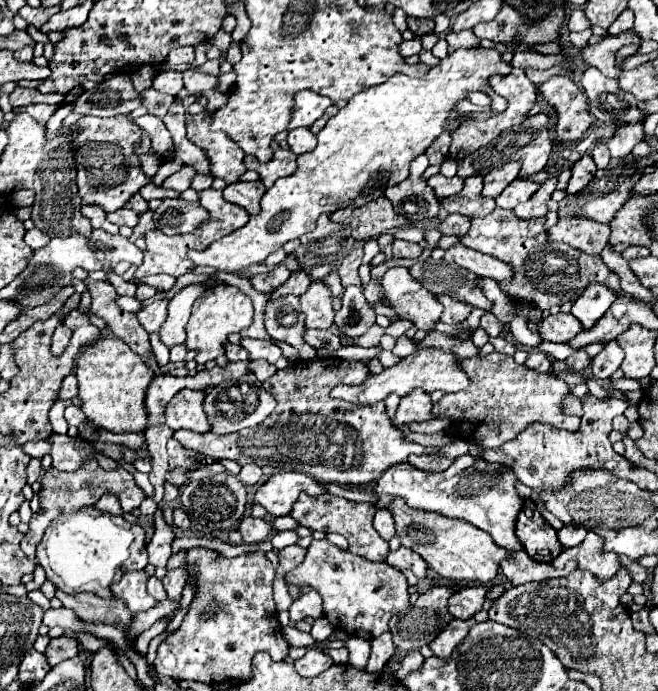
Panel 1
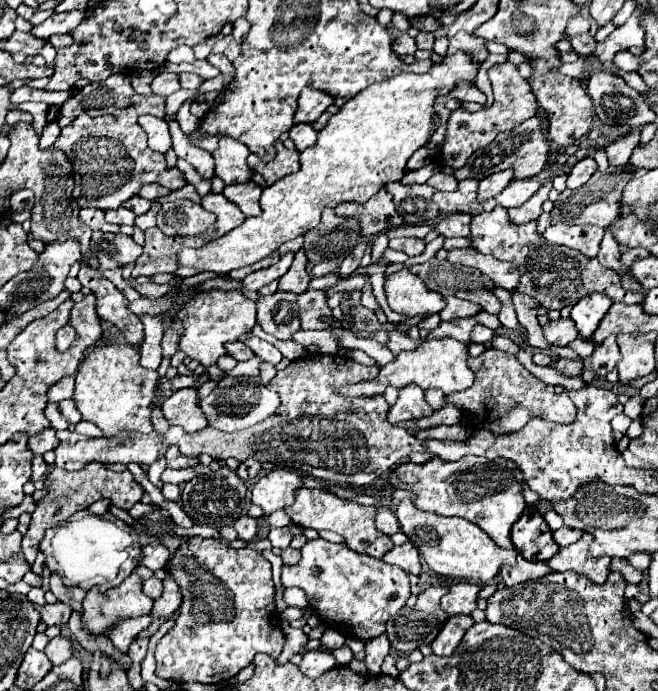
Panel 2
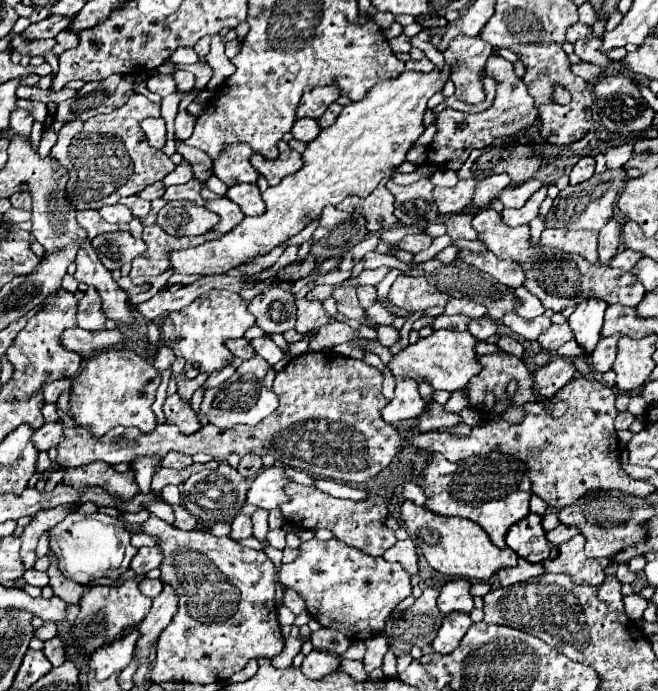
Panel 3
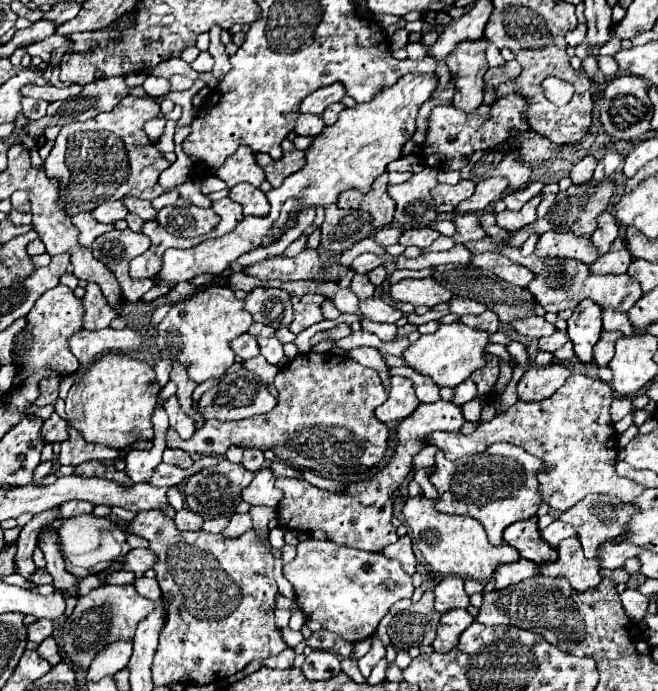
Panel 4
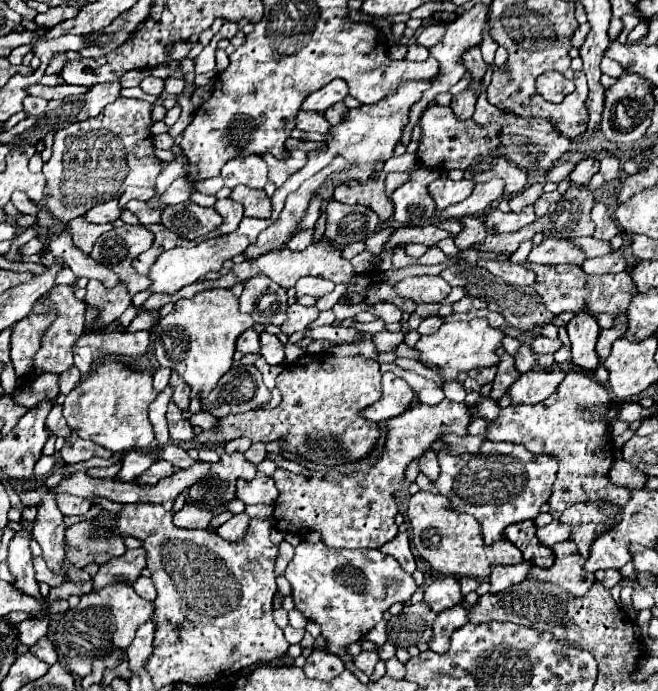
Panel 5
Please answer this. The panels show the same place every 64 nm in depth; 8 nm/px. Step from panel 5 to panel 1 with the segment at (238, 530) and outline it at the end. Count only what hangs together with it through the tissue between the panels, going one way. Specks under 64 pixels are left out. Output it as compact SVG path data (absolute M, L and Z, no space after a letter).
M246 516L240 520L240 526L238 526L240 534L242 534L242 540L246 544L254 544L254 542L262 542L268 538L272 526L268 522L264 522L262 518L252 518L252 516Z

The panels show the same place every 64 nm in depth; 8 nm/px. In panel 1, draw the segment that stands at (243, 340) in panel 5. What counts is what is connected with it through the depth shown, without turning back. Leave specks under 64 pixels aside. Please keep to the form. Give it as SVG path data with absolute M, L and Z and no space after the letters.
M226 342L226 344L224 344L224 350L226 350L228 360L232 360L232 362L236 362L236 360L248 360L248 358L250 358L250 354L246 354L240 344Z

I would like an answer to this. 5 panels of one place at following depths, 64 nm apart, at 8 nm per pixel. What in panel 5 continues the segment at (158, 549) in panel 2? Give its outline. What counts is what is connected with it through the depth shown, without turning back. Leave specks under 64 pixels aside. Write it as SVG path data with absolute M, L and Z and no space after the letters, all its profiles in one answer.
M142 548L126 550L122 556L114 556L110 564L100 566L98 574L94 576L94 590L104 588L106 584L112 584L112 582L132 584L140 576L140 570L144 566L146 566L146 554Z

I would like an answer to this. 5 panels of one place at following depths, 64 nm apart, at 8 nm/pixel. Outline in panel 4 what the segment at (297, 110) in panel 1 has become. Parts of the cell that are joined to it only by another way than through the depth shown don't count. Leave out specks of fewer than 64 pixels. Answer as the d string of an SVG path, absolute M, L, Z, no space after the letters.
M330 84L330 86L324 86L324 88L318 88L316 92L312 92L310 96L306 96L300 104L300 112L310 112L310 114L322 114L330 104L334 102L340 102L342 98L346 96L346 90L344 90L344 84Z

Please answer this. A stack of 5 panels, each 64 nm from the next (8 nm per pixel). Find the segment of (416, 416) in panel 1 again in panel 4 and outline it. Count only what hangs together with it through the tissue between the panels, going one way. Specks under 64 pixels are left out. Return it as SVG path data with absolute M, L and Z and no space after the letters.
M392 376L390 378L390 392L388 392L388 400L378 406L374 410L376 418L380 422L396 422L402 420L404 416L408 416L410 412L414 412L414 408L418 406L418 398L414 394L412 382L408 378L400 378L400 376Z

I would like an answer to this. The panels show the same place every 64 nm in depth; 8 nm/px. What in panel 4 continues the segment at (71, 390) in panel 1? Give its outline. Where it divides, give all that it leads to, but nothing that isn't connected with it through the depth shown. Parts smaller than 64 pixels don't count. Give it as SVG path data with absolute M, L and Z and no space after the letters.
M42 378L40 380L40 396L34 404L36 406L54 404L58 400L58 384L60 384L60 378Z

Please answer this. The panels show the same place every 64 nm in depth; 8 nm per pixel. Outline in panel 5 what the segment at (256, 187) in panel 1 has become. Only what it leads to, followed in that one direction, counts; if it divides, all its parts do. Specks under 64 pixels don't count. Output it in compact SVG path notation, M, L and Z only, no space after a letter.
M236 186L232 190L230 198L244 206L244 216L268 218L272 214L272 204L270 204L270 198L266 196L264 190L252 190L248 186Z

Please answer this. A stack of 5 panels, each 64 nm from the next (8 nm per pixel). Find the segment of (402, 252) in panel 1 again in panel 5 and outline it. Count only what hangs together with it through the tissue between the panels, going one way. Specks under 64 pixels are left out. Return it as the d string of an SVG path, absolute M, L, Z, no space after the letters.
M428 224L428 226L406 226L406 228L396 228L394 234L388 238L388 242L384 242L384 252L392 252L396 248L396 244L412 244L412 242L420 242L424 246L436 246L440 240L444 238L454 238L450 232L438 228L436 224Z

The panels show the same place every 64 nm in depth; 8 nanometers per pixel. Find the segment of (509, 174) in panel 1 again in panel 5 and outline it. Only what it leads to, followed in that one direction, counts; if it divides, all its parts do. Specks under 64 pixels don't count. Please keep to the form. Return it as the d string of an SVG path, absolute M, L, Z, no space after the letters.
M494 178L494 180L484 182L484 184L476 184L472 194L466 200L462 200L460 204L452 204L446 210L436 212L436 216L440 220L446 220L446 218L460 220L464 216L476 216L476 214L484 212L498 196L502 196L502 188L504 188L504 182L500 178Z

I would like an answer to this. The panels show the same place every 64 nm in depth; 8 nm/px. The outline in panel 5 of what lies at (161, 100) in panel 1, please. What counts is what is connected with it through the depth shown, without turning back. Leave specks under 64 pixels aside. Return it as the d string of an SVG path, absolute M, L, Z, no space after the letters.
M120 96L96 118L74 122L56 132L52 158L44 164L44 176L46 208L60 224L86 214L94 204L120 198L128 186L152 188L156 184L160 160L154 156L150 112L148 102Z

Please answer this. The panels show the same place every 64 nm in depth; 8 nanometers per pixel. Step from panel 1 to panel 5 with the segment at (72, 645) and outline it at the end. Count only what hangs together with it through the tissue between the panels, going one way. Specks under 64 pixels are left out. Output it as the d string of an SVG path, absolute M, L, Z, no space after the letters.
M40 638L34 646L30 646L30 652L32 652L36 658L44 660L46 664L50 664L50 666L58 660L56 650L54 650L54 646L52 646L52 642L50 642L48 638Z

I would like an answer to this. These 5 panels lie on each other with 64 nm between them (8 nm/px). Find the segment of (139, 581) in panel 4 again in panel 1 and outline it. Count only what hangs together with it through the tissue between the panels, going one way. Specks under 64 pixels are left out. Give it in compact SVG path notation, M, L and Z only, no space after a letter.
M152 576L152 578L148 580L148 592L150 592L150 596L152 596L156 602L162 602L162 600L166 598L166 590L164 590L162 582L160 582L156 576Z

